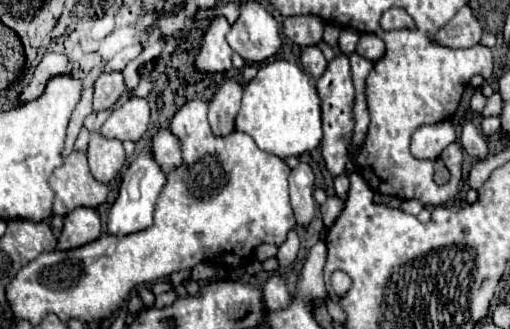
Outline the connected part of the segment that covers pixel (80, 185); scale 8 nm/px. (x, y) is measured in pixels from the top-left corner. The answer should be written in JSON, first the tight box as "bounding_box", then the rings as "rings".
{"bounding_box":[49,127,109,217],"rings":[[[83,127],[77,141],[75,141],[73,153],[65,159],[61,169],[55,169],[49,177],[49,185],[55,191],[55,203],[53,203],[55,215],[63,217],[63,215],[71,213],[71,209],[75,209],[75,207],[99,207],[101,203],[107,201],[109,187],[105,183],[99,183],[87,167],[87,141],[89,141],[89,131]]]}

